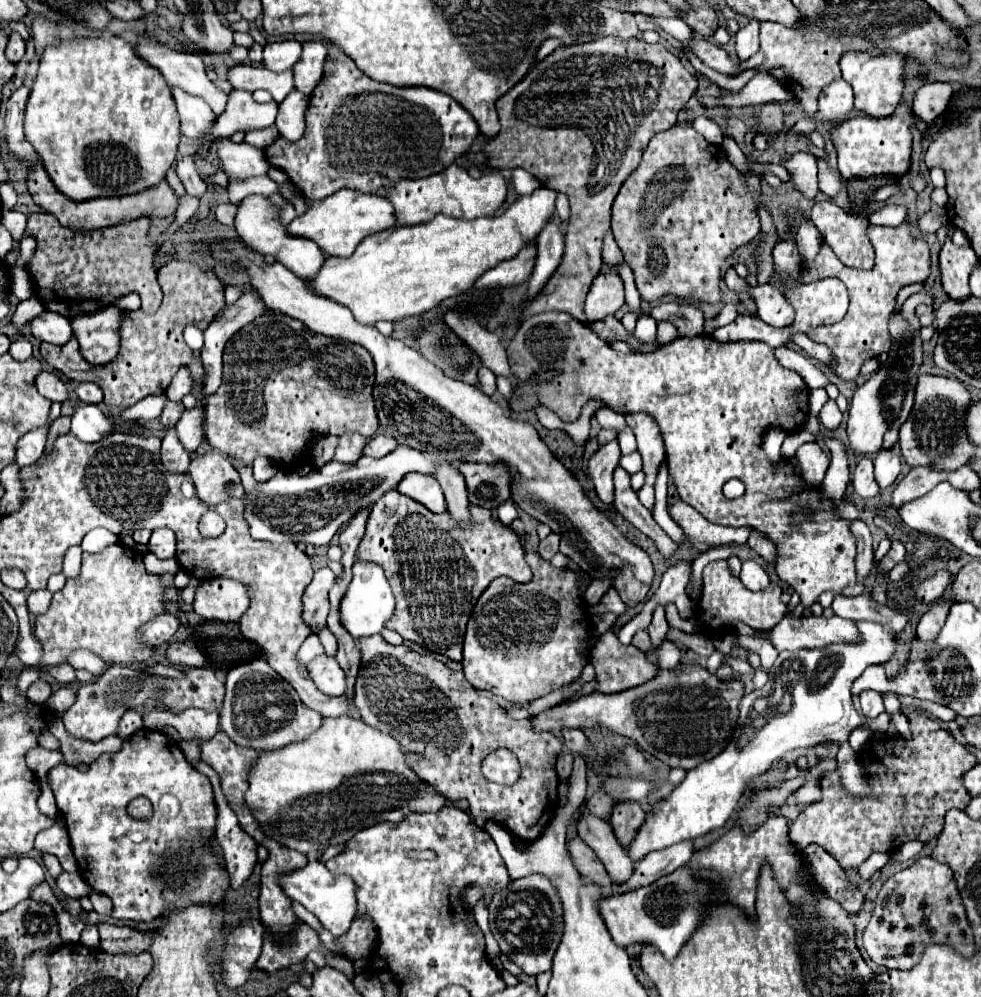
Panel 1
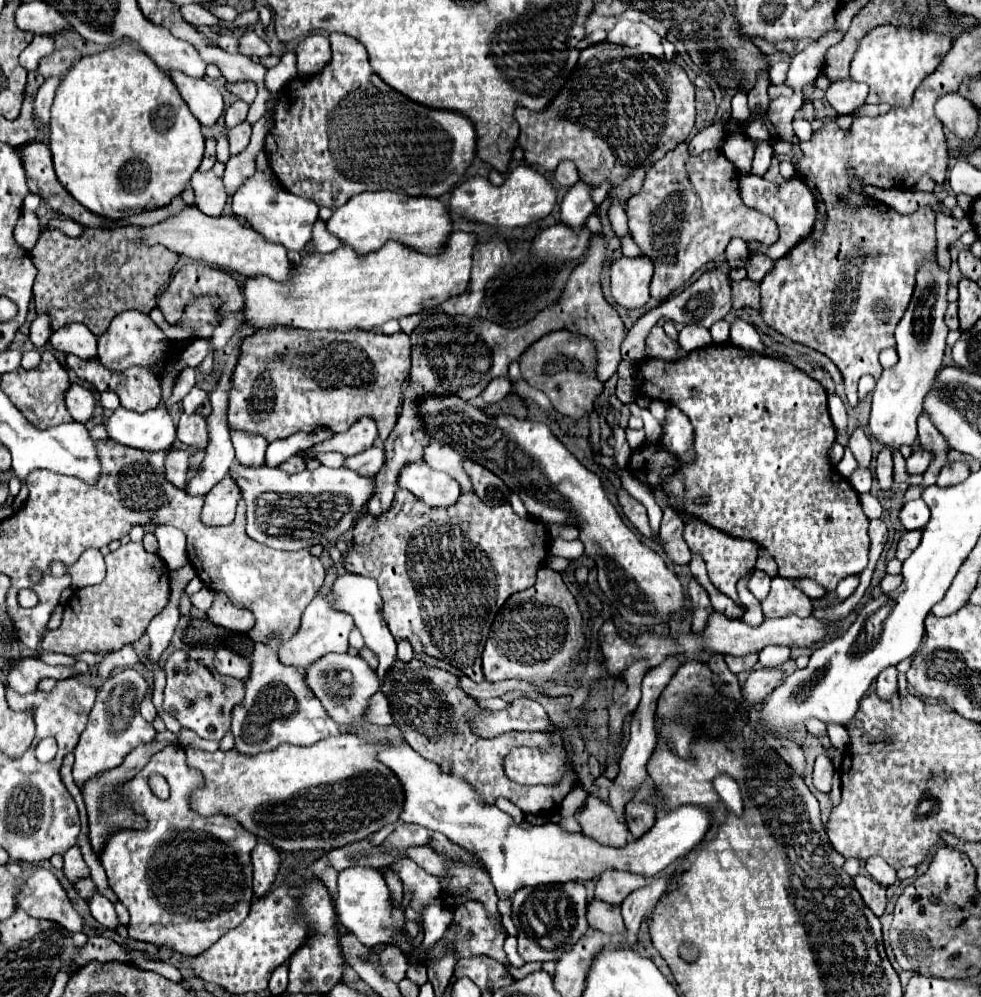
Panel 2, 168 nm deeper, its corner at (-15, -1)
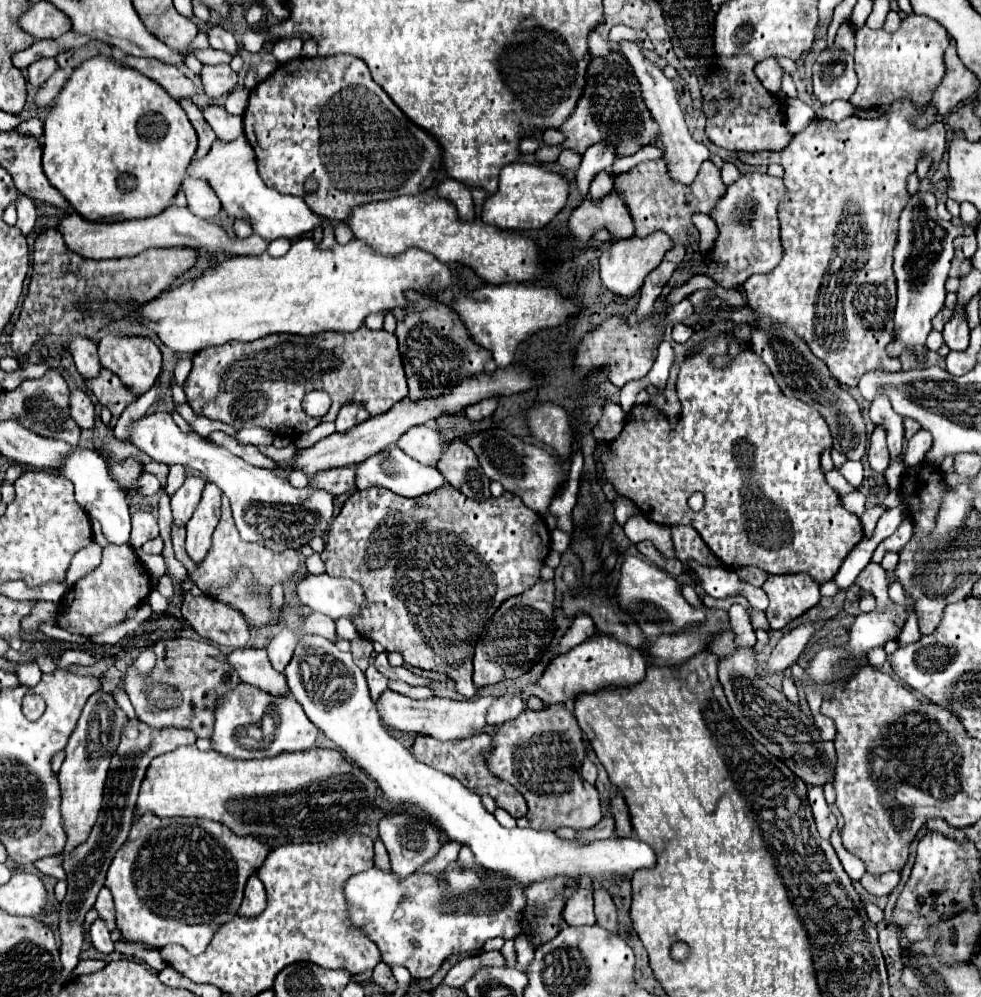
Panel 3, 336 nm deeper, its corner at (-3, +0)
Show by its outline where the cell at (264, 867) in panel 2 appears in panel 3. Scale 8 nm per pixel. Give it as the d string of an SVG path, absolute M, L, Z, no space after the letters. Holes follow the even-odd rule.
M253 874L253 876L247 880L245 896L243 896L239 914L241 914L241 916L257 916L263 908L265 908L265 888L263 888L261 880L257 878L257 874Z

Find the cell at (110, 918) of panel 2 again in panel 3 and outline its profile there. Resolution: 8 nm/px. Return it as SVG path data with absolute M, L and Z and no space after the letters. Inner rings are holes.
M97 916L95 918L95 922L91 924L91 942L93 942L93 946L99 950L99 952L103 952L103 954L109 954L109 952L113 952L113 940L111 940L111 934L109 934L109 930L107 930L107 924L105 924L105 920L101 918L101 916Z

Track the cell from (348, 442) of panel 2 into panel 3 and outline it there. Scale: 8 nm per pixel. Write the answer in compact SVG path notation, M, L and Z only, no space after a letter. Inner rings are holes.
M345 404L335 420L335 426L337 426L337 432L347 432L349 428L365 422L369 418L367 410L363 410L361 406L357 404Z

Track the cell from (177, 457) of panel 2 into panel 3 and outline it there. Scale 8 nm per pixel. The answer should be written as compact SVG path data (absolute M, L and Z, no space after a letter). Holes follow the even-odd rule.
M143 472L143 476L139 478L139 484L135 484L135 490L139 496L153 496L161 490L161 480L155 474Z

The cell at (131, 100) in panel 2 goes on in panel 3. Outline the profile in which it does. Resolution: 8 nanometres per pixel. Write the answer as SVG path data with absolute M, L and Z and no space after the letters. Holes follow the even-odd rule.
M103 54L81 62L81 66L77 66L73 70L73 74L69 76L63 90L59 92L59 96L55 98L53 106L47 112L45 126L43 126L43 138L45 138L45 142L43 142L43 172L45 172L45 176L65 196L65 200L79 214L83 214L85 220L91 220L91 222L113 222L113 220L127 220L127 218L131 220L131 218L147 218L147 216L159 214L163 208L167 208L167 204L171 204L173 196L177 194L181 180L185 176L185 170L191 164L191 158L197 150L195 128L191 128L191 122L187 120L187 114L183 112L179 102L171 100L171 96L167 96L167 92L163 92L163 88L159 88L159 84L155 84L151 78L135 72L135 68L129 68L123 62L117 62L109 56L103 56Z

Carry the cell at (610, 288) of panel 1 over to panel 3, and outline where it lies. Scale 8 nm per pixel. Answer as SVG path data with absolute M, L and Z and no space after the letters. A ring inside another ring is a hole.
M653 232L651 236L639 240L639 238L627 238L627 240L619 240L613 242L609 250L605 250L599 258L599 274L601 274L601 282L607 290L611 290L617 296L623 298L631 298L639 292L645 276L659 266L661 258L665 256L667 248L671 248L671 240L669 236L663 236L663 232Z

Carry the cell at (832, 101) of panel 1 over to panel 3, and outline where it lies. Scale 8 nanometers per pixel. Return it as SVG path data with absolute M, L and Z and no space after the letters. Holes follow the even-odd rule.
M835 44L831 50L823 50L813 64L813 92L821 104L833 100L849 100L857 88L857 76L853 70L853 56L839 52Z

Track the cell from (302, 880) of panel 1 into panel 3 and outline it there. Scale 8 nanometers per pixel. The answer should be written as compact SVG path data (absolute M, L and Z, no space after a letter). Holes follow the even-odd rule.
M453 864L447 872L447 876L443 876L443 886L439 884L439 880L431 880L429 876L411 876L407 878L405 882L399 882L397 876L393 872L379 872L377 868L371 868L371 870L365 870L365 872L359 872L359 874L353 874L345 886L343 886L343 894L345 894L345 900L347 900L347 920L361 932L365 934L369 940L373 940L381 952L381 960L387 964L387 966L403 966L411 972L413 978L421 980L421 978L431 978L439 966L443 964L443 960L451 954L463 954L463 952L479 952L483 948L483 944L495 936L501 936L501 938L515 938L519 934L519 912L523 910L523 886L521 884L511 884L511 880L505 880L505 876L497 876L497 874L491 874L481 880L475 872L471 870L461 870L459 864Z

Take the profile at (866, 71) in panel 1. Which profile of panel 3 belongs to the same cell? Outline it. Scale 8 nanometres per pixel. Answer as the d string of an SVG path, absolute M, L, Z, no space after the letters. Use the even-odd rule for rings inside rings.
M907 16L893 34L867 26L859 28L855 50L859 86L849 102L859 108L873 108L879 104L891 104L903 96L911 96L911 100L927 100L927 92L931 92L931 88L943 78L943 52L947 46L947 30L927 16Z

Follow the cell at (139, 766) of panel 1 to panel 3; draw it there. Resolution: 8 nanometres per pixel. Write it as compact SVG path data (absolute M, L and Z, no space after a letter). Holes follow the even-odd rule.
M151 812L143 814L133 820L129 838L117 850L105 878L105 886L113 894L117 926L123 938L151 948L179 944L189 954L205 952L213 934L237 914L245 882L257 872L267 854L267 844L261 844L253 836L235 836L219 822L183 822L183 818L159 818Z

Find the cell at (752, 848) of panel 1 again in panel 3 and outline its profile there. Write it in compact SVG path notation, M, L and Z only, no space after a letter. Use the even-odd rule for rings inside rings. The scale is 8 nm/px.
M579 888L573 892L565 904L563 920L569 926L591 926L597 922L591 904L591 888Z

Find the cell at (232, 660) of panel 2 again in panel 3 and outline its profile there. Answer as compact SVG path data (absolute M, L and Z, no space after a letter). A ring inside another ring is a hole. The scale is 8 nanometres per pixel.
M241 648L241 650L227 652L225 658L227 658L227 664L237 670L241 682L253 684L271 694L287 694L285 676L273 670L265 650Z

